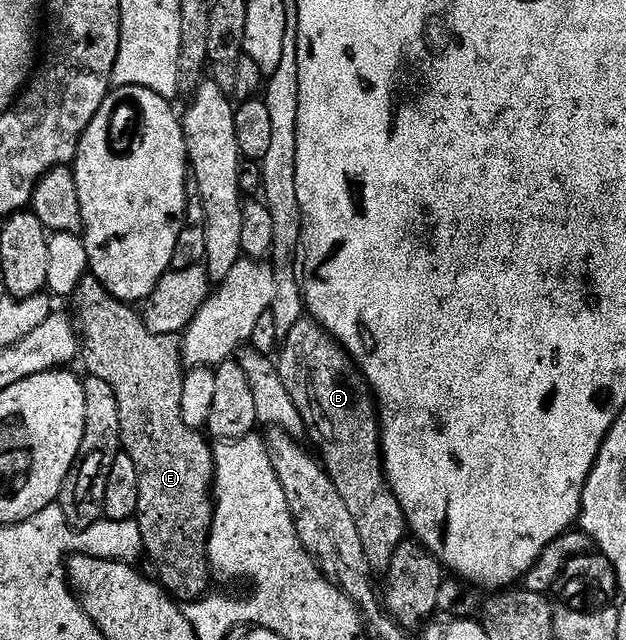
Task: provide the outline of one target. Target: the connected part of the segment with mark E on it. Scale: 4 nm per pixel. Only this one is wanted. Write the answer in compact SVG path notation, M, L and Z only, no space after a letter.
M94 275L82 278L74 293L75 300L74 316L78 321L87 375L110 382L114 398L118 398L120 443L138 472L138 508L134 520L140 525L147 559L152 559L153 566L160 571L159 583L169 596L180 602L198 600L209 595L208 583L214 580L208 562L208 535L212 529L216 467L209 437L182 422L182 382L186 365L181 337L154 334L145 326L143 315L132 309L135 307L131 303L114 298Z

